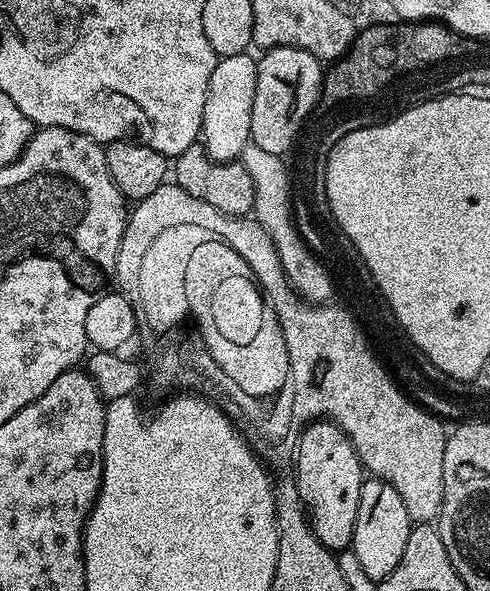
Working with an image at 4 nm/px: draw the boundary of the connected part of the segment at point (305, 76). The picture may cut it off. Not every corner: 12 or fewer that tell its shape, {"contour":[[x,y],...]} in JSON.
{"contour":[[277,46],[257,59],[250,142],[286,156],[324,66]]}

